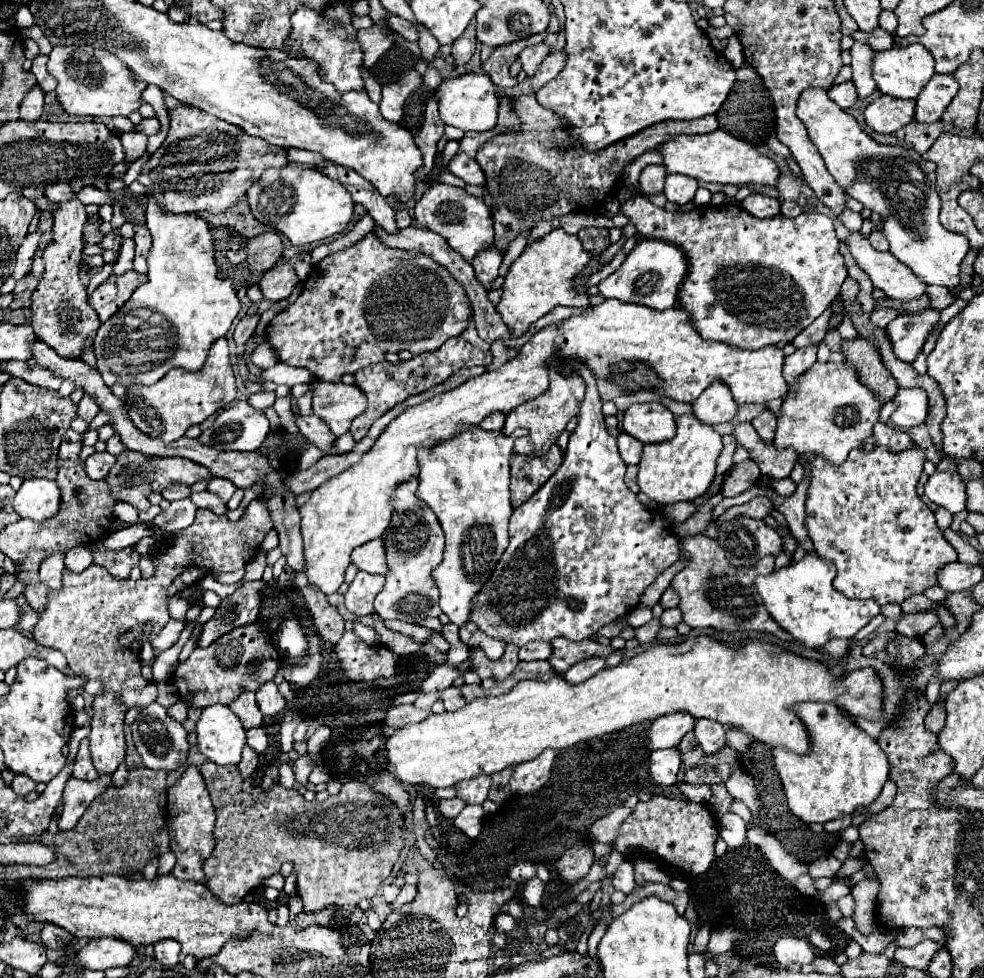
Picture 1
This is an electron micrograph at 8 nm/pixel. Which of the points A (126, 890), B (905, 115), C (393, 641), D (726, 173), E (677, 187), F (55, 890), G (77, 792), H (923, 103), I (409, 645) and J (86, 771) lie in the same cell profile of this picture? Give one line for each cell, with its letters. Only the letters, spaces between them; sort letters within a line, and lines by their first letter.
A F
B
C I
D
E
G
H
J

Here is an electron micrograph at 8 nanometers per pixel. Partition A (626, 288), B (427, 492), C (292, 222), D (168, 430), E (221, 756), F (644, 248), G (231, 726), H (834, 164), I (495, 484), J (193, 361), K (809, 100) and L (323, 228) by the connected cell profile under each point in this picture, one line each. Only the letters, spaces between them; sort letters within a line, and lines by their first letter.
A F
B I
C L
D
E G
H K
J

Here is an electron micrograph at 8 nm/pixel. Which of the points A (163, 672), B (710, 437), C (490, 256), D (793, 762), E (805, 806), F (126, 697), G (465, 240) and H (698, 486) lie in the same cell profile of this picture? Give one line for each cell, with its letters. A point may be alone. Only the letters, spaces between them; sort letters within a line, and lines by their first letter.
A
B H
C
D E
F
G

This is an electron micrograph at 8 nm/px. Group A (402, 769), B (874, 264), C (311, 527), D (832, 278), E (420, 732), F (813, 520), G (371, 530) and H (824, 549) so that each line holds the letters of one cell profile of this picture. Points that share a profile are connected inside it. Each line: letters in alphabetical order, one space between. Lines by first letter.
A E
B
C G
D
F H

